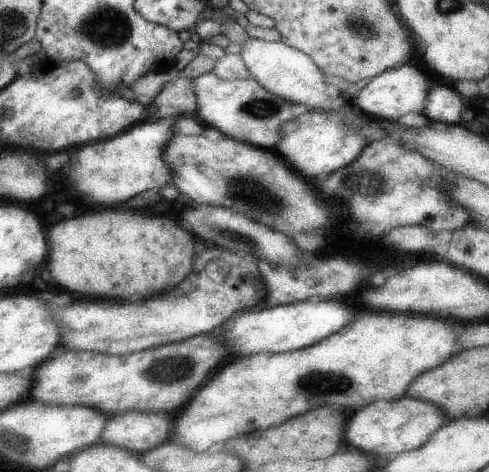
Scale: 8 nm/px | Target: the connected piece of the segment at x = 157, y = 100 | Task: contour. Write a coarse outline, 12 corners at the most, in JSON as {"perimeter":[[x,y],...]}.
{"perimeter":[[173,78],[153,103],[175,108],[174,117],[193,114],[192,79]]}

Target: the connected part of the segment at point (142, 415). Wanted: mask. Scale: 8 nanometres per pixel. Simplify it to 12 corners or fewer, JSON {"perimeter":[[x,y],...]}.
{"perimeter":[[166,412],[106,419],[99,442],[142,454],[168,439]]}

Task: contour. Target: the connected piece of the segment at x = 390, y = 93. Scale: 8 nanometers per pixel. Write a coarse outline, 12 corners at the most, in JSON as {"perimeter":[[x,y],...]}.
{"perimeter":[[407,62],[368,79],[352,102],[376,119],[420,114],[424,73]]}

